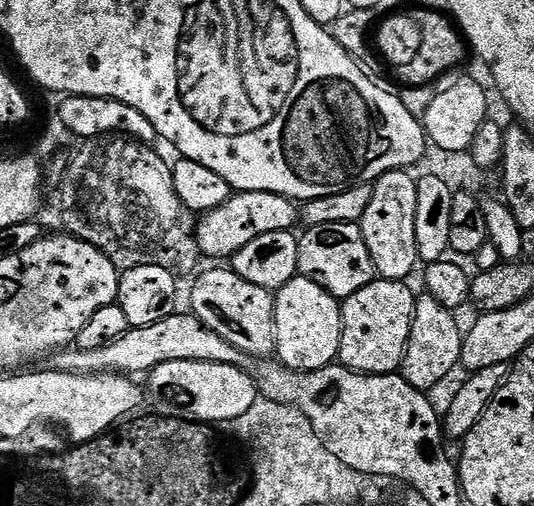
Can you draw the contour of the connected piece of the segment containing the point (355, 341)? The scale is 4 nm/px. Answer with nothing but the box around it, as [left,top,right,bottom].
[338,280,417,374]

